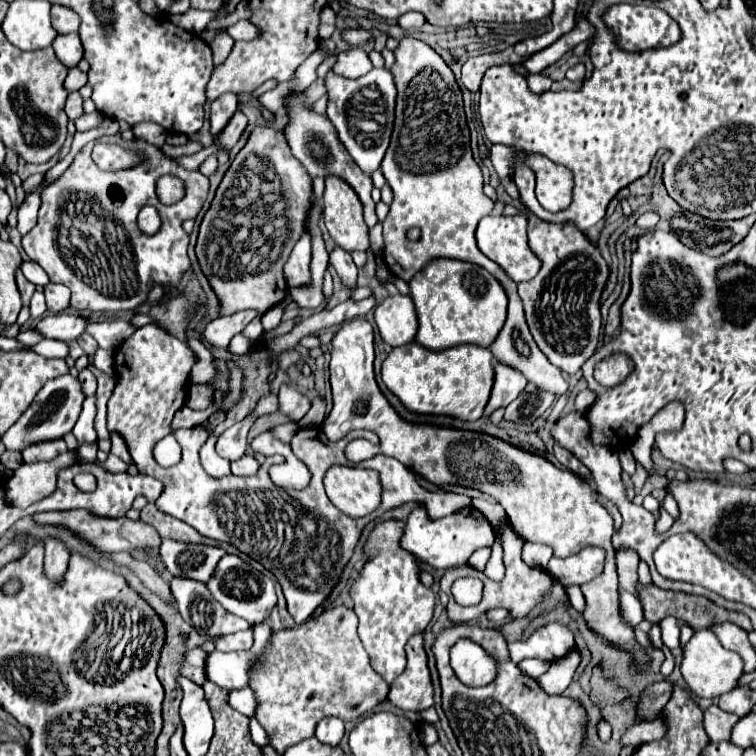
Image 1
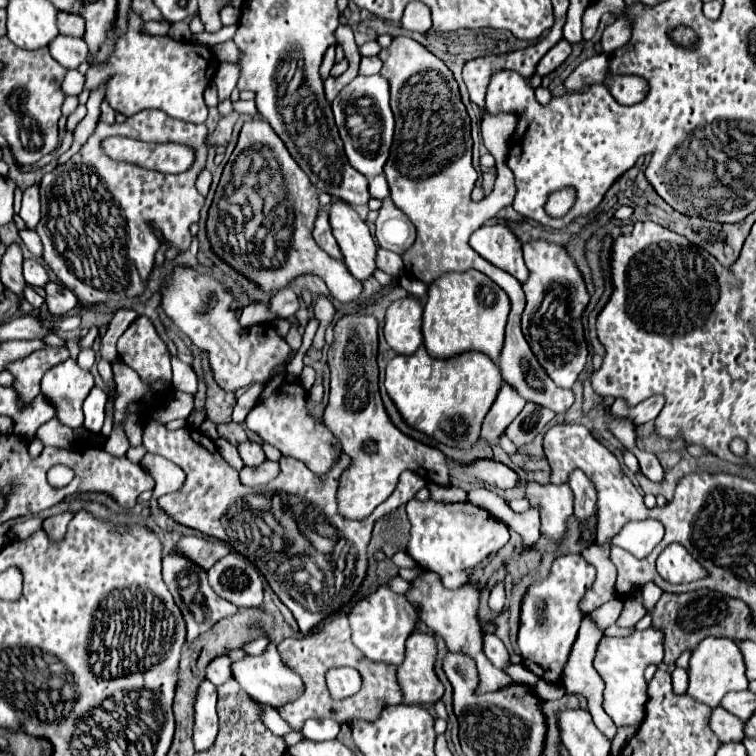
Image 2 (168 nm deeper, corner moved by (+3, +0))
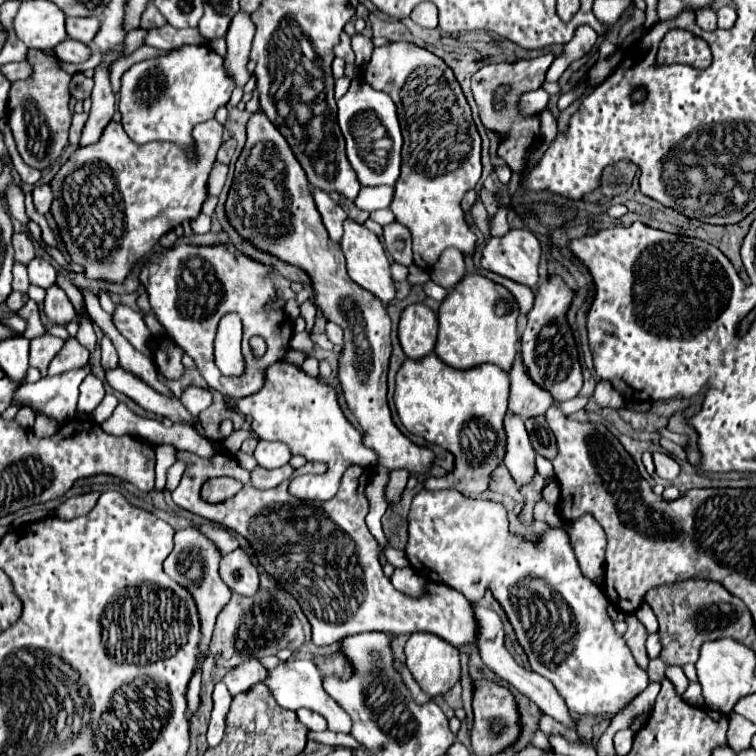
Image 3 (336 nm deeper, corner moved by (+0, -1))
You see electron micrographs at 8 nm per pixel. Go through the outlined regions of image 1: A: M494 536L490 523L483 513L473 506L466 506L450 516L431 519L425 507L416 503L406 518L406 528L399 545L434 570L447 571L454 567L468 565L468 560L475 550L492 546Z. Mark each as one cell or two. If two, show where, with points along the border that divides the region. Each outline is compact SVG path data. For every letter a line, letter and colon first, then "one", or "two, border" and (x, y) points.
A: one

